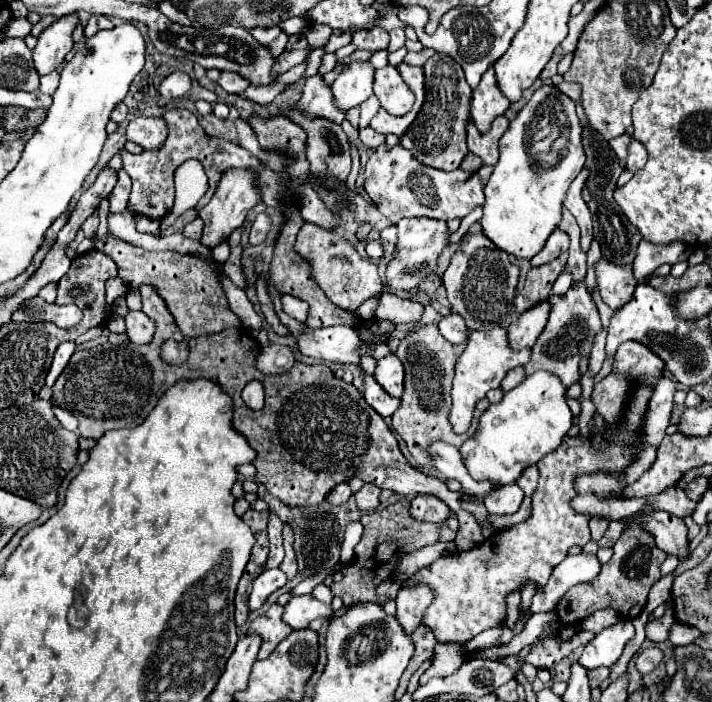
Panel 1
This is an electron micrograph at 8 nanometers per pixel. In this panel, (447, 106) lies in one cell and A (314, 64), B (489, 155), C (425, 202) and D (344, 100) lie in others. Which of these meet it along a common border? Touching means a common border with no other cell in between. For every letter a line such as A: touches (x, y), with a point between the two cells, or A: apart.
A: apart
B: touches (466, 134)
C: touches (424, 162)
D: apart

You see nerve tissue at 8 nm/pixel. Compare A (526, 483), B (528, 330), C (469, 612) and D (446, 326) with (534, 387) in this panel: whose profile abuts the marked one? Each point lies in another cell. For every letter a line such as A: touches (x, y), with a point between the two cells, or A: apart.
A: touches (524, 470)
B: apart
C: touches (551, 450)
D: apart

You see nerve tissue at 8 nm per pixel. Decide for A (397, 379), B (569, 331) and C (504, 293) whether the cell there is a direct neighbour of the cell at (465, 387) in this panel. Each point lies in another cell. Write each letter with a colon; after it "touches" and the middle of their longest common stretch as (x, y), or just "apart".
A: apart
B: touches (529, 358)
C: touches (489, 329)

